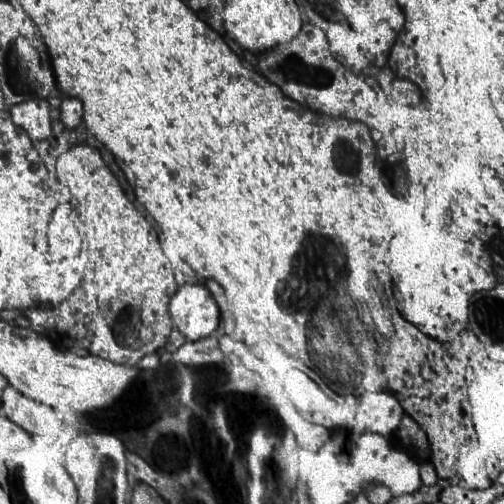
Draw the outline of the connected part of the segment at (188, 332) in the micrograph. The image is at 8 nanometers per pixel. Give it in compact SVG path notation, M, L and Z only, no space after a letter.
M185 283L171 297L169 313L173 325L187 341L199 341L213 335L219 329L219 305L203 285Z

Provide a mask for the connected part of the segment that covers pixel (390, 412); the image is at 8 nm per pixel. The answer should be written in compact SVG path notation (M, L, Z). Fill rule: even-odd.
M365 393L361 395L353 431L355 433L381 433L383 437L391 437L403 419L403 407L393 393Z

